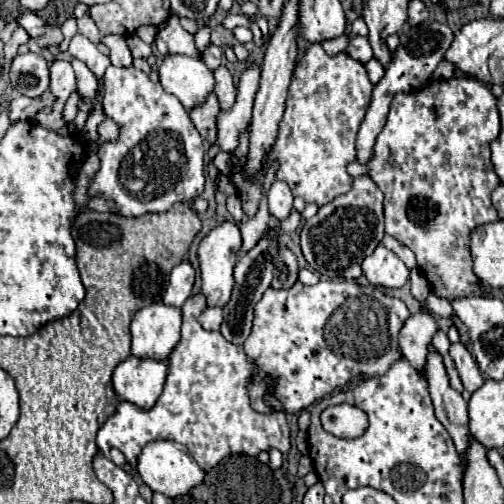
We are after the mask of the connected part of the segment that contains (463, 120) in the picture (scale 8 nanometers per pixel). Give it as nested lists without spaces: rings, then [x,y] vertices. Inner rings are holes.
[[[470,76],[434,80],[418,92],[400,92],[394,96],[386,126],[376,138],[372,164],[364,166],[364,172],[368,172],[384,192],[386,234],[394,236],[416,254],[418,268],[432,284],[432,292],[446,300],[482,294],[478,286],[480,280],[472,272],[470,234],[476,226],[498,220],[498,212],[490,202],[492,190],[500,184],[490,160],[490,144],[498,138],[498,134],[498,100],[482,82]]]

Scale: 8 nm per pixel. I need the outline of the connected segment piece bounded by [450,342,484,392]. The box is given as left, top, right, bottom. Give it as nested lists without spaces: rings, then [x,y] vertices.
[[[462,342],[452,344],[450,356],[452,356],[454,362],[456,362],[458,374],[460,374],[462,382],[464,382],[464,388],[466,388],[466,390],[474,392],[476,388],[480,388],[480,384],[484,384],[484,378],[482,378],[482,374],[480,374],[480,370],[478,370],[476,360],[472,358],[472,354],[468,352],[468,348],[466,348]]]

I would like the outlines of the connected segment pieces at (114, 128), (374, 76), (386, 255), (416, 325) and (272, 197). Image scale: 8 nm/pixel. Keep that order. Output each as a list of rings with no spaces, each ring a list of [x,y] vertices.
[[[106,116],[98,126],[98,146],[106,142],[114,142],[118,136],[120,136],[120,126],[112,118]]]
[[[372,58],[366,65],[368,77],[373,85],[377,84],[384,76],[385,69],[383,65],[375,58]]]
[[[382,244],[364,258],[362,272],[370,284],[384,288],[402,288],[410,278],[410,270],[404,262]]]
[[[412,314],[398,334],[398,344],[406,360],[417,370],[424,370],[424,352],[432,336],[436,334],[438,324],[428,314]]]
[[[276,180],[272,184],[270,192],[268,192],[268,208],[270,208],[270,214],[274,218],[278,218],[278,220],[284,220],[290,214],[290,210],[292,210],[292,200],[294,200],[294,196],[292,196],[288,184]]]

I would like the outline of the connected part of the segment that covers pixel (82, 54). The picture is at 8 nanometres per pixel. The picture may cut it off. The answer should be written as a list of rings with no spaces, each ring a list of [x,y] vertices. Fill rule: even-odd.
[[[76,34],[76,36],[70,40],[68,52],[70,52],[74,58],[82,60],[82,62],[94,72],[96,78],[100,78],[108,68],[108,64],[110,64],[108,56],[104,56],[104,54],[96,48],[96,44],[90,42],[90,40],[88,40],[86,36],[82,36],[82,34]]]

